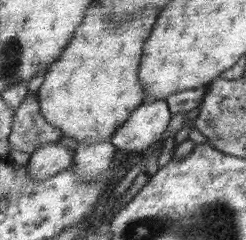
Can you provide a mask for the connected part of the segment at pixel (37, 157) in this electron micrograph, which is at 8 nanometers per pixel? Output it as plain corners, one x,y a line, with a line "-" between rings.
57,141
48,143
30,156
27,162
29,173
32,173
32,177
37,181
49,179
70,167
74,161
74,155
75,150
71,152
68,148
57,144

